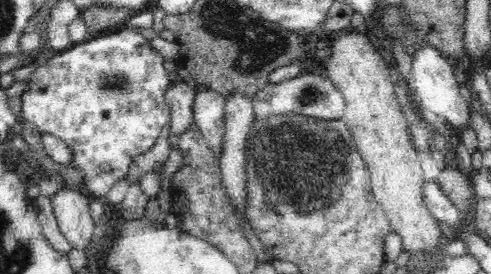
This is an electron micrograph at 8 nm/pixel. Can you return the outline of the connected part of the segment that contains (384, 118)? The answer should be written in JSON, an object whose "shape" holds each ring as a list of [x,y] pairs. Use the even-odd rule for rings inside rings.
{"shape":[[[342,31],[331,41],[331,57],[327,61],[329,78],[347,101],[342,120],[348,125],[357,149],[370,173],[372,192],[389,220],[390,230],[401,236],[403,250],[430,255],[439,249],[442,231],[422,198],[421,157],[406,134],[405,116],[397,106],[389,66],[373,47],[365,33]]]}

